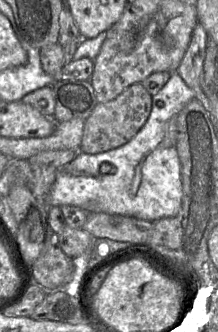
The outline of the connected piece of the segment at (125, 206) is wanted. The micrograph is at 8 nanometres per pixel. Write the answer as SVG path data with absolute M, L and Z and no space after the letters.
M177 72L171 73L164 87L152 96L152 110L147 122L128 143L97 154L79 151L68 166L57 172L49 194L49 206L74 205L89 213L129 216L151 222L178 216L183 202L183 181L177 151L176 119L184 106L194 98L196 98L195 93L182 77Z

